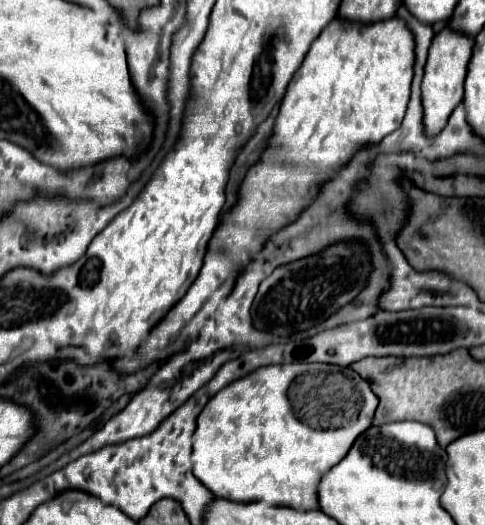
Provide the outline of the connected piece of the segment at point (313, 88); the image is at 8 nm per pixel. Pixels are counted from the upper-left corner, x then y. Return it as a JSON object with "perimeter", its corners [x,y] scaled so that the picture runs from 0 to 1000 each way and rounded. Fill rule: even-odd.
{"perimeter":[[[695,34],[654,69],[654,76],[641,84],[641,95],[633,99],[621,130],[608,137],[604,152],[592,164],[588,187],[579,190],[575,217],[567,225],[563,255],[551,270],[546,290],[538,293],[534,309],[513,320],[505,343],[493,358],[493,381],[480,396],[472,396],[460,408],[460,419],[452,434],[443,438],[439,453],[431,457],[427,484],[419,495],[419,507],[410,514],[410,526],[390,545],[386,560],[336,602],[315,629],[307,632],[303,648],[266,678],[237,682],[229,690],[233,705],[241,709],[282,709],[291,701],[311,697],[315,690],[336,693],[357,674],[381,670],[381,655],[390,659],[394,644],[406,644],[414,632],[414,621],[423,610],[447,590],[456,571],[464,571],[493,522],[501,518],[505,503],[546,469],[546,461],[571,446],[571,438],[584,438],[600,423],[616,415],[616,408],[654,377],[662,354],[678,343],[687,343],[707,316],[724,309],[732,290],[781,274],[798,255],[814,251],[827,240],[827,229],[839,210],[843,179],[847,179],[847,152],[852,152],[852,65],[835,50],[831,38],[806,34],[802,42],[777,42],[773,50],[744,50],[744,46],[711,46]]]}

